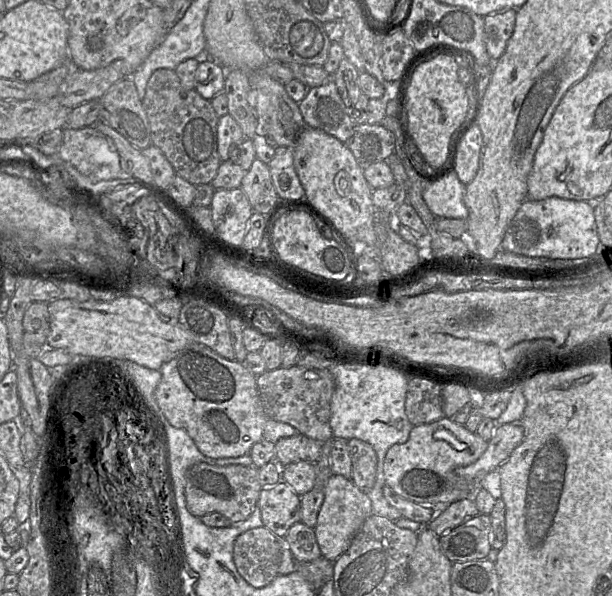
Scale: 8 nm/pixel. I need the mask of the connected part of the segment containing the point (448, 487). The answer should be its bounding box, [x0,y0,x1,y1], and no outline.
[383,416,488,511]

